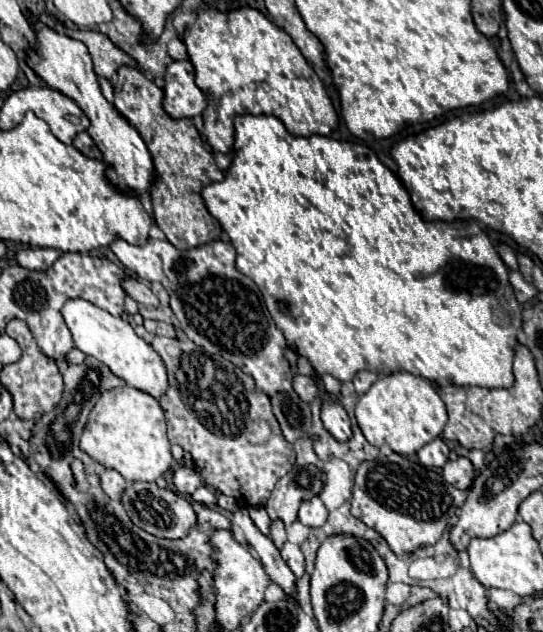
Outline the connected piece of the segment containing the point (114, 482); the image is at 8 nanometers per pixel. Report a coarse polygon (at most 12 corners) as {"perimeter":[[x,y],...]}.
{"perimeter":[[105,469],[101,487],[111,499],[119,499],[127,481],[115,469]]}

